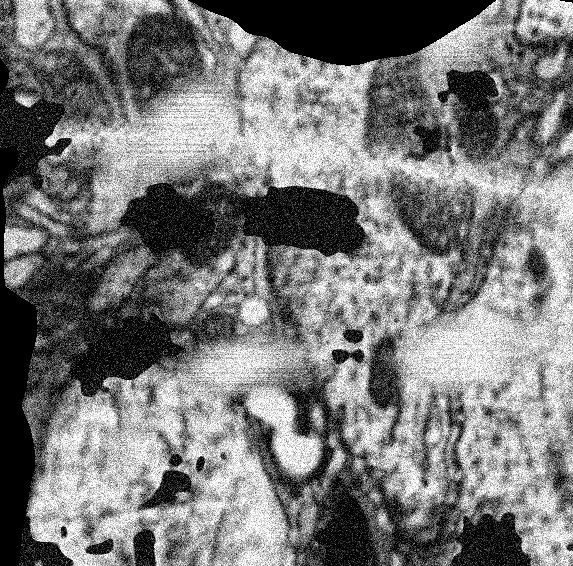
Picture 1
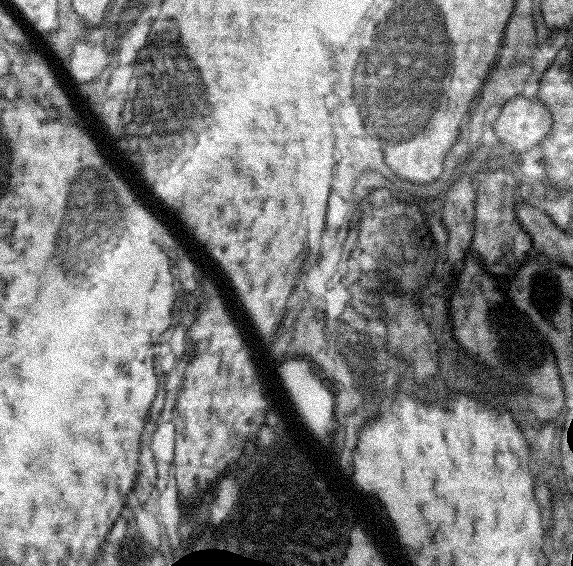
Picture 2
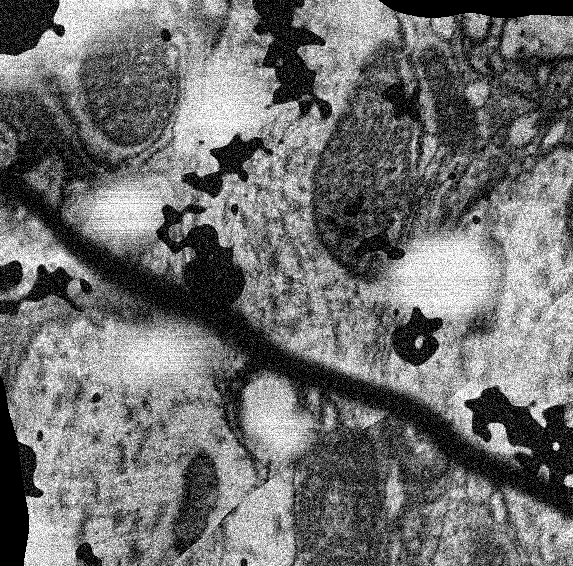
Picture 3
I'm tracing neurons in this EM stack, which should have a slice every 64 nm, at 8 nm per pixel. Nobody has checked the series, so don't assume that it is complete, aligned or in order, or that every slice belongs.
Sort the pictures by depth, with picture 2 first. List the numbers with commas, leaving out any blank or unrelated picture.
2, 3, 1

